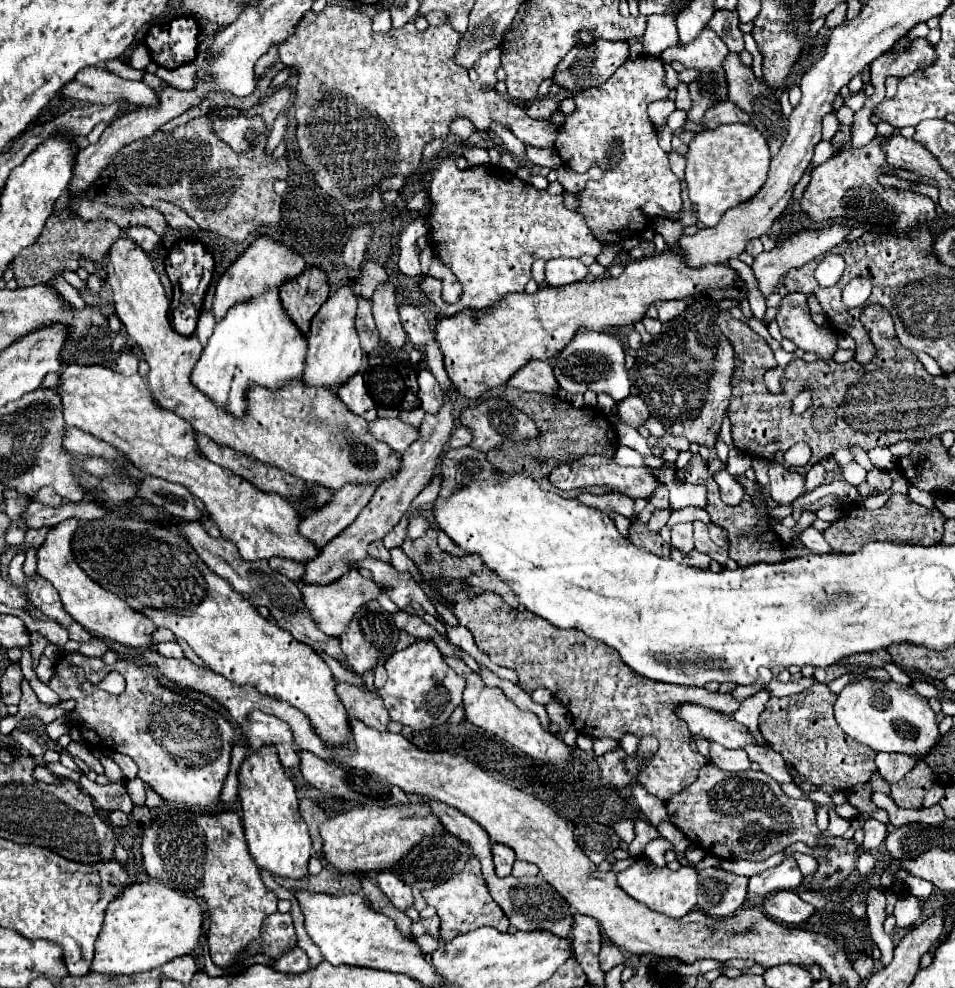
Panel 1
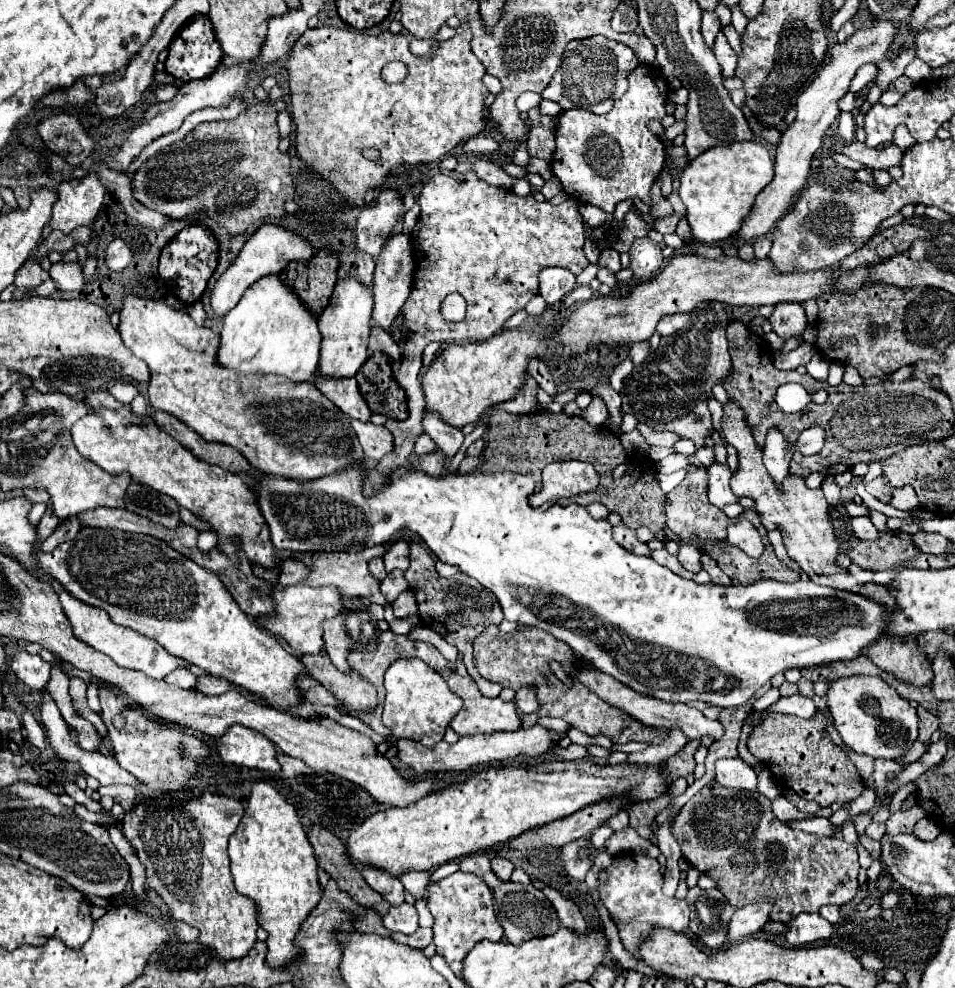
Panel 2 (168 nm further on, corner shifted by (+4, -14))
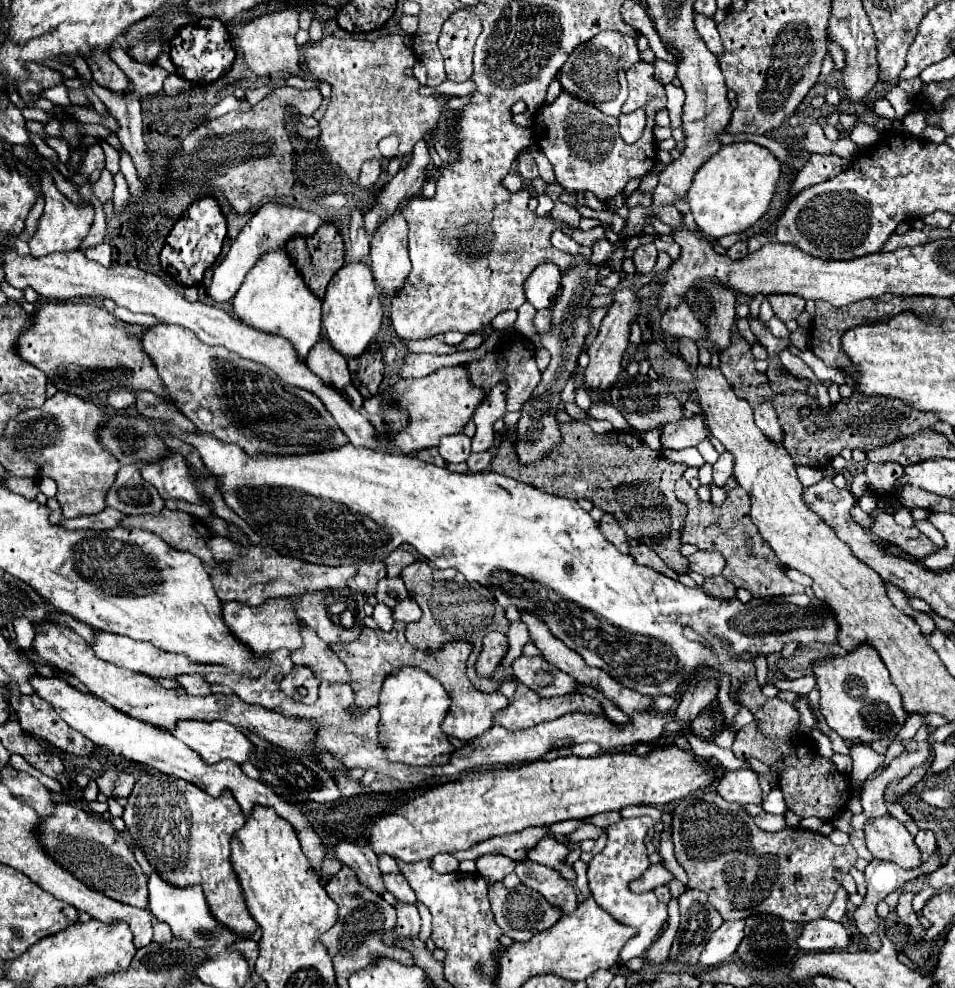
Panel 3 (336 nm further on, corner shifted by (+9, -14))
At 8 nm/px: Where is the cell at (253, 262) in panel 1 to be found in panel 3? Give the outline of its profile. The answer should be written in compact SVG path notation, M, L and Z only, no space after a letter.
M264 204L252 216L252 220L242 228L238 238L230 246L226 258L216 266L212 284L208 288L208 296L214 302L220 302L220 304L222 302L230 302L234 298L234 294L238 292L238 288L242 286L244 276L262 258L262 254L282 248L294 236L312 236L316 232L316 228L320 228L320 224L322 224L322 220L316 214L302 212L302 210L296 210L292 206L282 206L282 204Z

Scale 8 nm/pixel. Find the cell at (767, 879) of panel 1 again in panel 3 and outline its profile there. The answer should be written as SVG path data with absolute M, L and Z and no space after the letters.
M732 920L724 922L708 940L700 964L702 966L716 966L720 962L726 962L736 952L738 944L744 938L744 920Z

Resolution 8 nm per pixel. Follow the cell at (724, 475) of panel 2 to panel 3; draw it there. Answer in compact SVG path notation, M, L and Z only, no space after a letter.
M730 452L720 454L718 462L714 464L714 474L712 474L712 480L716 486L722 488L726 484L726 480L732 476L732 464L734 464L734 458Z

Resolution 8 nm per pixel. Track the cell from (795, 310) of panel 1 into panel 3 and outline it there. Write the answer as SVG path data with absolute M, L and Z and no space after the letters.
M772 294L768 296L768 302L772 304L774 316L782 322L788 322L788 320L796 320L802 314L806 300L788 294Z

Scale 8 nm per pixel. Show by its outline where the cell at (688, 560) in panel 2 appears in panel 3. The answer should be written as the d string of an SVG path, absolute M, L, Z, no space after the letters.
M698 550L692 556L688 556L688 562L690 562L690 570L702 574L704 578L708 578L712 574L718 576L722 572L722 568L724 568L724 558L718 552L702 552L702 550Z

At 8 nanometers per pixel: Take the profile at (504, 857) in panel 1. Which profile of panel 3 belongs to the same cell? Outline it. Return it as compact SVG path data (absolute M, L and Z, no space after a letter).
M488 854L476 860L476 872L486 880L486 882L500 882L504 876L508 876L514 870L512 860L508 860L506 856L496 856L496 854Z

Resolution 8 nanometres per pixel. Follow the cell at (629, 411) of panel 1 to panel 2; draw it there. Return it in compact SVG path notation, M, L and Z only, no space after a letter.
M639 424L637 430L645 436L645 440L647 440L649 446L665 446L665 448L671 448L677 440L681 440L681 438L679 438L677 434L673 434L673 432L655 432L653 428L649 428L649 426L645 426L645 424Z

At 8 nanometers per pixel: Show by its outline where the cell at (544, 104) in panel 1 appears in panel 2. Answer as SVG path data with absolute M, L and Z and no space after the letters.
M533 126L529 132L529 140L527 140L527 152L533 158L543 158L543 160L551 160L551 154L555 150L555 142L553 142L553 128L545 128L545 126Z

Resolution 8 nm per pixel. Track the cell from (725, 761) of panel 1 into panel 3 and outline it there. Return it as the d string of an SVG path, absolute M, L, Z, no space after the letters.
M740 768L740 770L726 770L716 782L716 792L726 798L728 802L738 802L738 804L760 804L760 784L758 784L758 774L750 768Z

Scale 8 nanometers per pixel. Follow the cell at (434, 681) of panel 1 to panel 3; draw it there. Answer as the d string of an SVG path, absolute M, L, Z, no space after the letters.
M402 666L388 674L380 690L380 740L388 750L388 760L402 762L408 766L436 766L446 764L450 752L454 750L448 738L442 734L440 724L452 698L444 692L444 686L436 682L424 670L416 670L414 666Z

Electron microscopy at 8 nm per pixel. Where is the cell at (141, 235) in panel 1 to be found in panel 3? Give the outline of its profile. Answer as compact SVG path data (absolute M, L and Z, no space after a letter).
M102 242L102 244L98 244L98 246L88 248L88 250L86 250L86 258L88 258L88 260L94 260L94 262L98 262L98 264L102 264L102 266L110 266L110 264L112 264L112 248L110 248L110 244Z

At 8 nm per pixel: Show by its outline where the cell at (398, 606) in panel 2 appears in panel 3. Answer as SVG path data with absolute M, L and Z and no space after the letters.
M410 596L408 598L404 598L404 600L400 600L396 606L394 606L394 610L392 610L392 616L394 616L394 620L402 620L402 622L416 622L416 620L420 620L420 606L416 604L416 600L412 600Z

